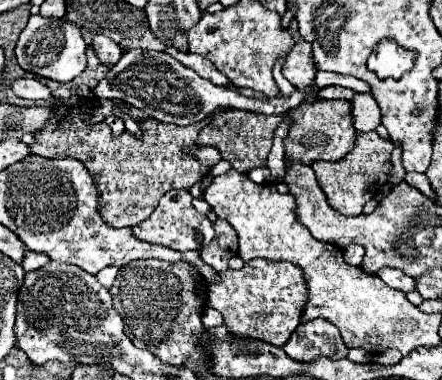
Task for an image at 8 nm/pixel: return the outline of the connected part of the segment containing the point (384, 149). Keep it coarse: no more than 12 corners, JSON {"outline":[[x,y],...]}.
{"outline":[[358,132],[338,162],[312,170],[328,204],[344,216],[388,182],[394,144]]}

